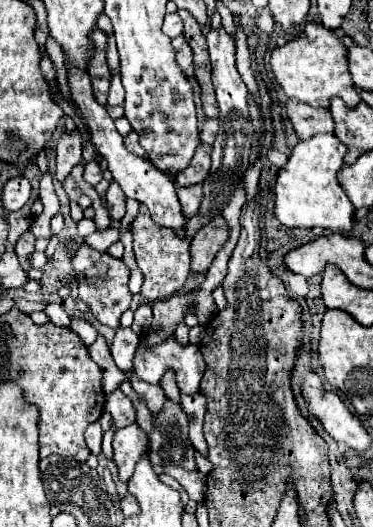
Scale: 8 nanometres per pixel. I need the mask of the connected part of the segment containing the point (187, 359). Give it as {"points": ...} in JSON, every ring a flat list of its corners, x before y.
{"points":[[141,335,141,341,139,341,139,347,137,347,137,353,133,357,133,371,139,379,151,383,151,385,159,385,161,383,161,377,167,373,167,371,175,371,175,381,177,381,177,387,181,393,187,393,187,395,195,395,199,393,199,381,205,373,205,361,203,361,203,355,201,355,201,349,199,345,193,345,193,343,187,343,187,345,181,345,175,335,167,337,163,343,159,345,153,345,153,347,147,347,145,345,145,335]]}

